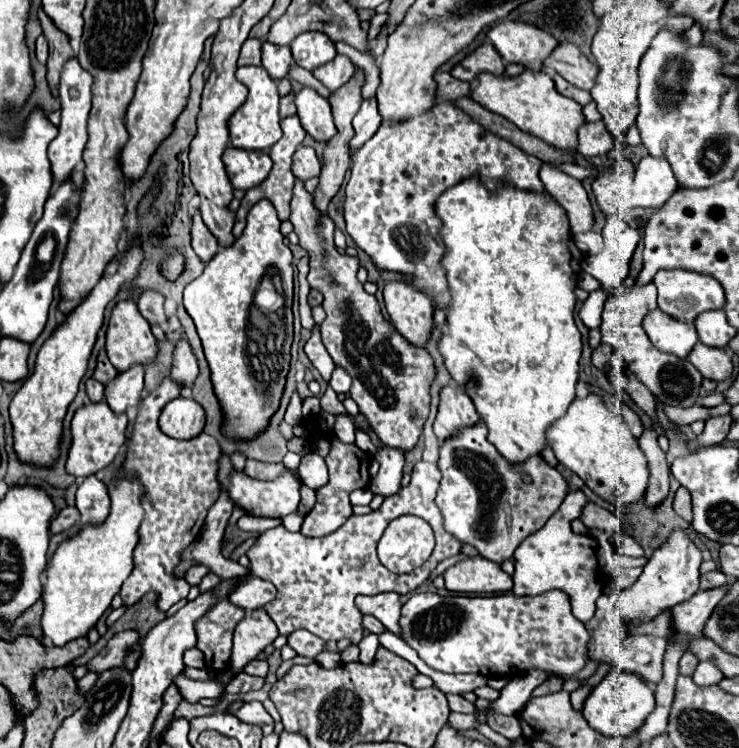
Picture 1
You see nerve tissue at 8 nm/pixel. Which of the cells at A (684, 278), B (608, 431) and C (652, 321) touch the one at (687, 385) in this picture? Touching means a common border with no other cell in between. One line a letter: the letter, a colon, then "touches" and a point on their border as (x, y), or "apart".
A: touches (657, 294)
B: apart
C: touches (653, 343)

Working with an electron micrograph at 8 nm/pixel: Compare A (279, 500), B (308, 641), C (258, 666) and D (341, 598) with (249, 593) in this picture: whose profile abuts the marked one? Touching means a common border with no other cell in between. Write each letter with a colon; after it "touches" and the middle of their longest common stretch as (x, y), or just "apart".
A: apart
B: apart
C: apart
D: touches (273, 586)

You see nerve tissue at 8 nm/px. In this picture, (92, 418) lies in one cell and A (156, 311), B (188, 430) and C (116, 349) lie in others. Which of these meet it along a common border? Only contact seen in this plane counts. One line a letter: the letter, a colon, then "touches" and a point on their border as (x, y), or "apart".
A: apart
B: apart
C: apart

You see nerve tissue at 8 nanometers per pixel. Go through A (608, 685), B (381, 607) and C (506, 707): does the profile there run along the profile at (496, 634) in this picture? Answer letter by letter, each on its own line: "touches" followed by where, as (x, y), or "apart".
A: apart
B: touches (399, 620)
C: touches (530, 670)

